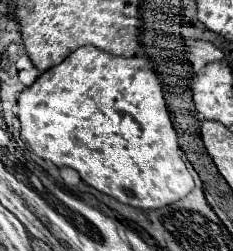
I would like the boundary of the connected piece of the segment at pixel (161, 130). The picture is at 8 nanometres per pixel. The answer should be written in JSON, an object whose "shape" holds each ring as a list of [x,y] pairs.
{"shape":[[[91,45],[81,47],[81,49],[73,51],[65,61],[61,61],[57,67],[47,69],[31,87],[23,89],[21,95],[19,95],[17,107],[19,107],[17,117],[21,121],[21,139],[35,155],[53,161],[57,167],[75,169],[87,185],[95,187],[97,191],[101,191],[105,195],[115,197],[117,201],[121,201],[125,205],[139,207],[139,209],[161,209],[161,207],[165,207],[169,203],[175,203],[175,201],[183,199],[185,195],[189,195],[189,191],[195,185],[191,173],[187,171],[185,161],[181,159],[181,149],[179,149],[179,143],[177,143],[177,131],[171,123],[171,115],[169,115],[167,103],[165,103],[165,97],[163,97],[163,87],[161,87],[155,71],[147,65],[147,59],[141,59],[141,57],[113,57],[111,53],[105,53],[105,51],[101,51],[97,47],[91,47]]]}

